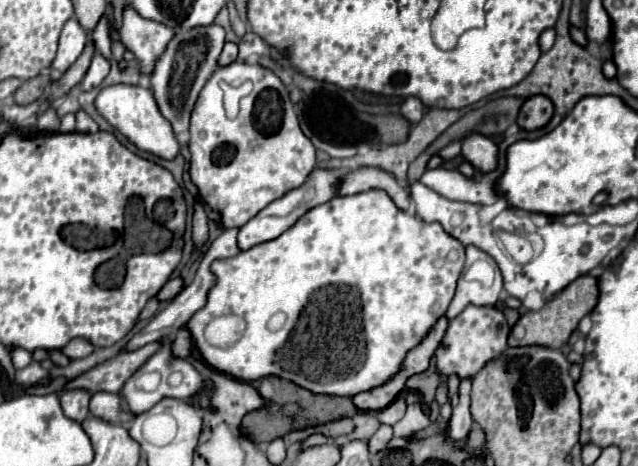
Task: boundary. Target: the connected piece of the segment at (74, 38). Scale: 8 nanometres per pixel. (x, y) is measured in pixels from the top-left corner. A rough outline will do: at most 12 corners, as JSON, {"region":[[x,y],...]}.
{"region":[[75,17],[63,25],[51,67],[65,73],[87,45]]}

